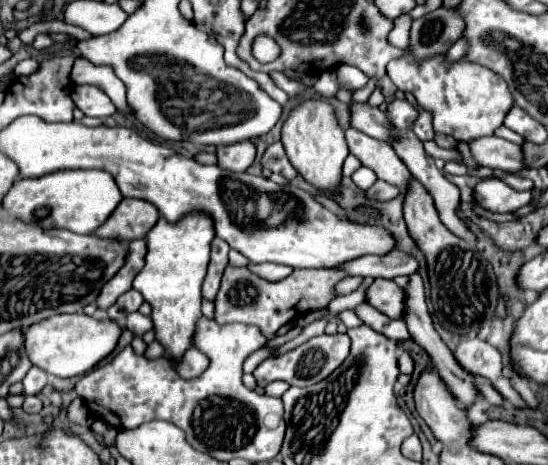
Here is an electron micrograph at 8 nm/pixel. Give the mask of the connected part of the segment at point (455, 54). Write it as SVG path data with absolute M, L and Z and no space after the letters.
M461 38L447 51L446 60L448 60L448 62L459 60L466 54L467 50L468 44L465 39Z

